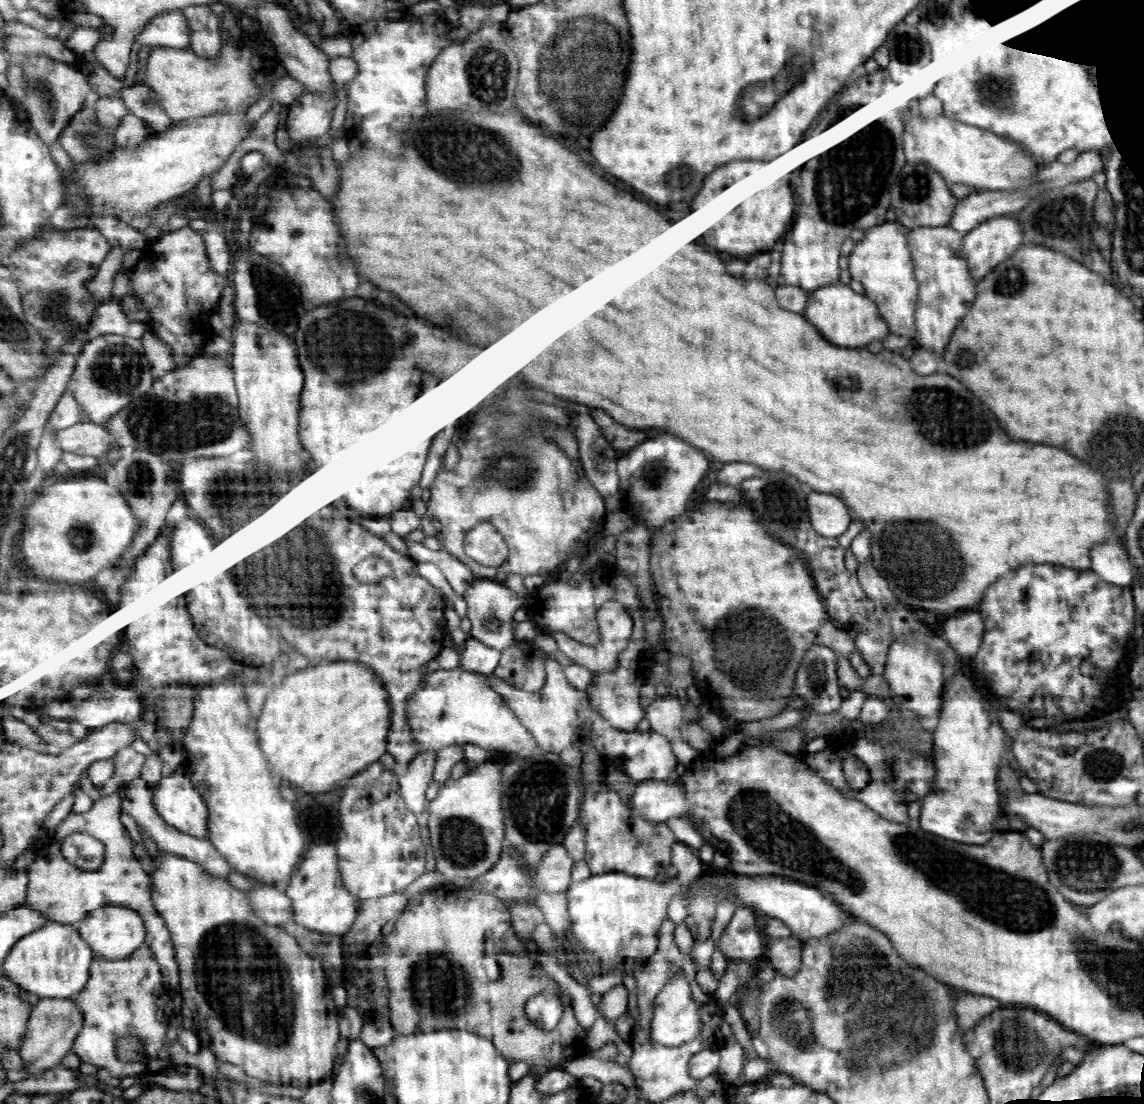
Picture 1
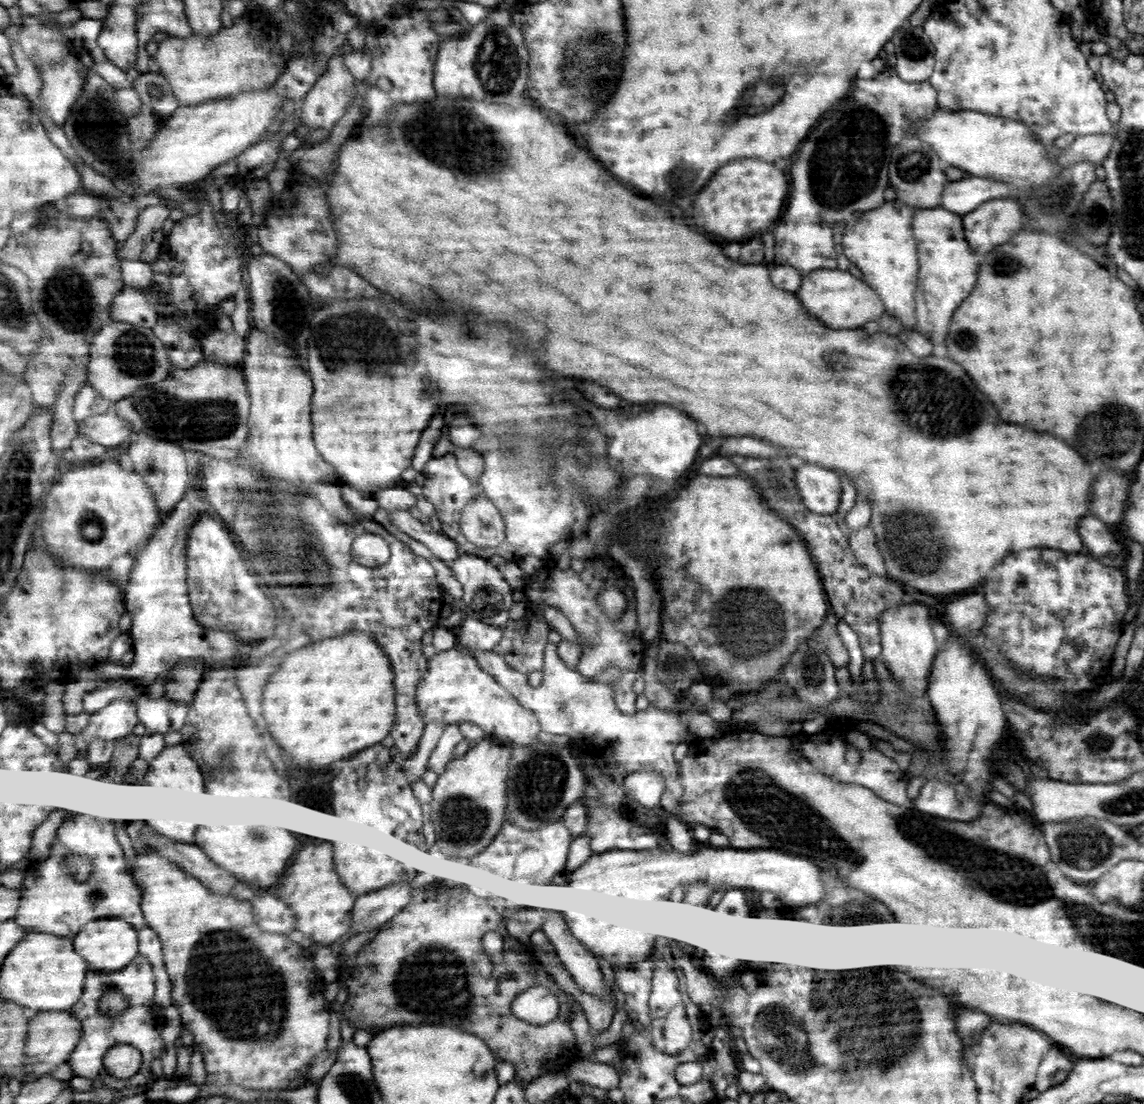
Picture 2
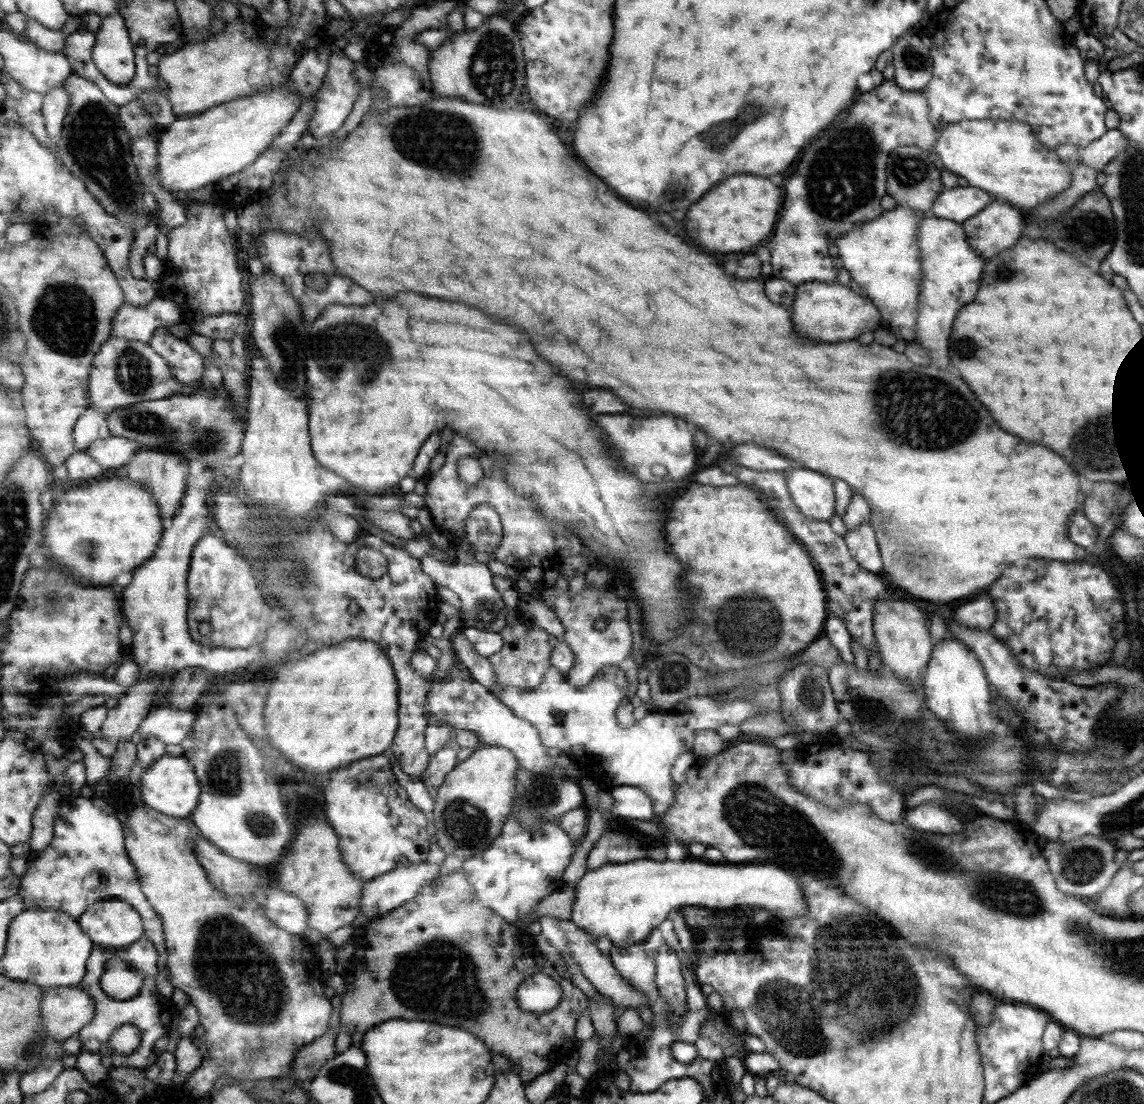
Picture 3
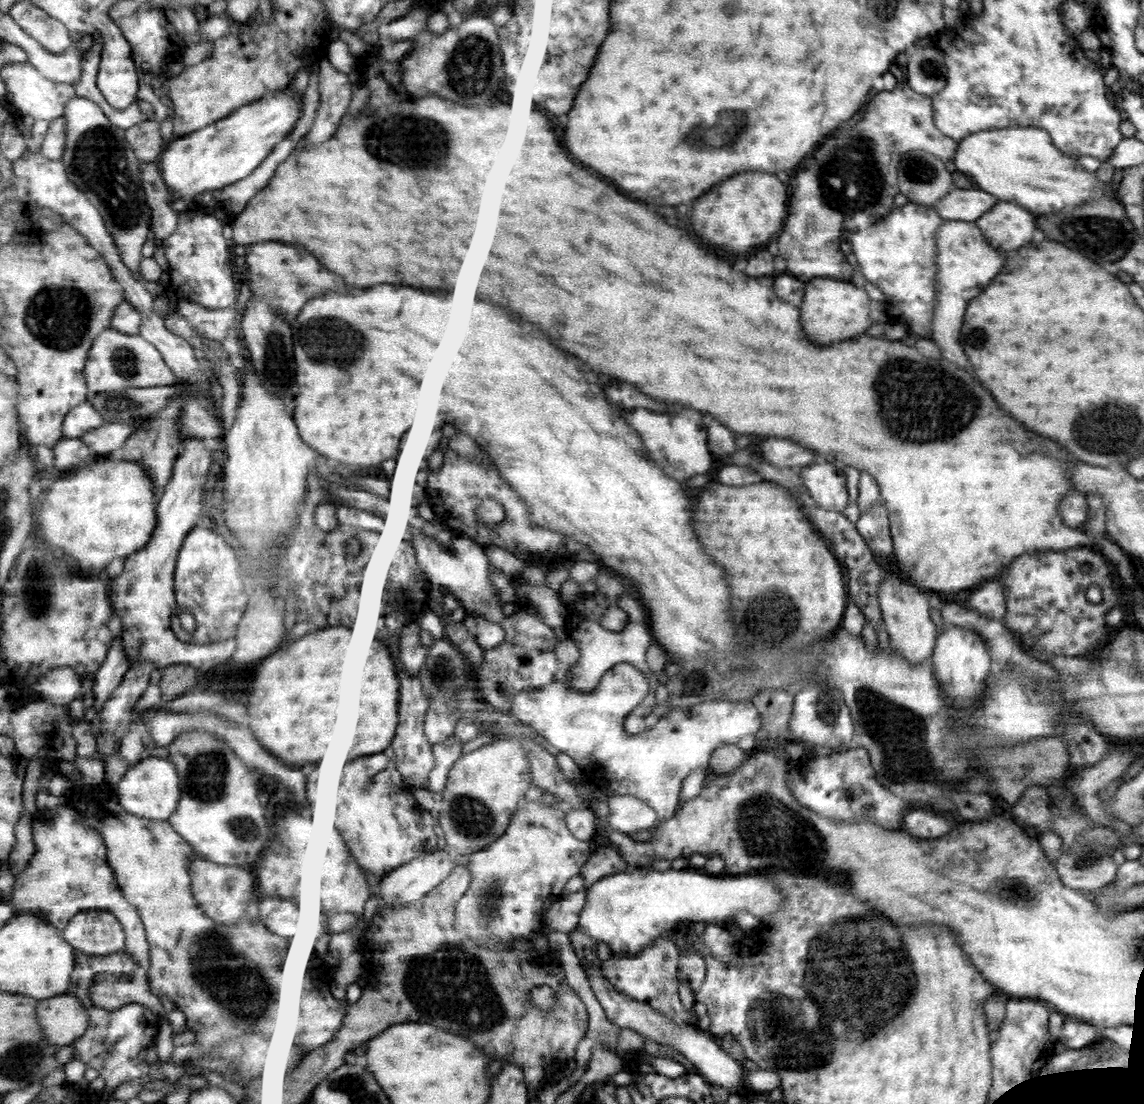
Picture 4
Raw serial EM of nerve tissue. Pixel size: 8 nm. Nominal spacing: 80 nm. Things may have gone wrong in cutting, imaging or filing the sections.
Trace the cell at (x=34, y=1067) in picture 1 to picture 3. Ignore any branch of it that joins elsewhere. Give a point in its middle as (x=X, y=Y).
(x=67, y=1011)

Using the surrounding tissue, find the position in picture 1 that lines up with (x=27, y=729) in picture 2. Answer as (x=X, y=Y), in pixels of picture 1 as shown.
(x=26, y=747)

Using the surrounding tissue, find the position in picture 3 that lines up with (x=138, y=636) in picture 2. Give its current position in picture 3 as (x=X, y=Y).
(x=135, y=651)

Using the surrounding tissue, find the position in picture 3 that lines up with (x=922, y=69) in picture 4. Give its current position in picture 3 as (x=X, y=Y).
(x=908, y=64)

